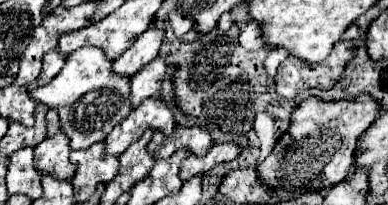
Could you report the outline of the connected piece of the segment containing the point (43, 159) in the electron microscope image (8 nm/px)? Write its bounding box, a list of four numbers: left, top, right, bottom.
[34,112,76,180]

